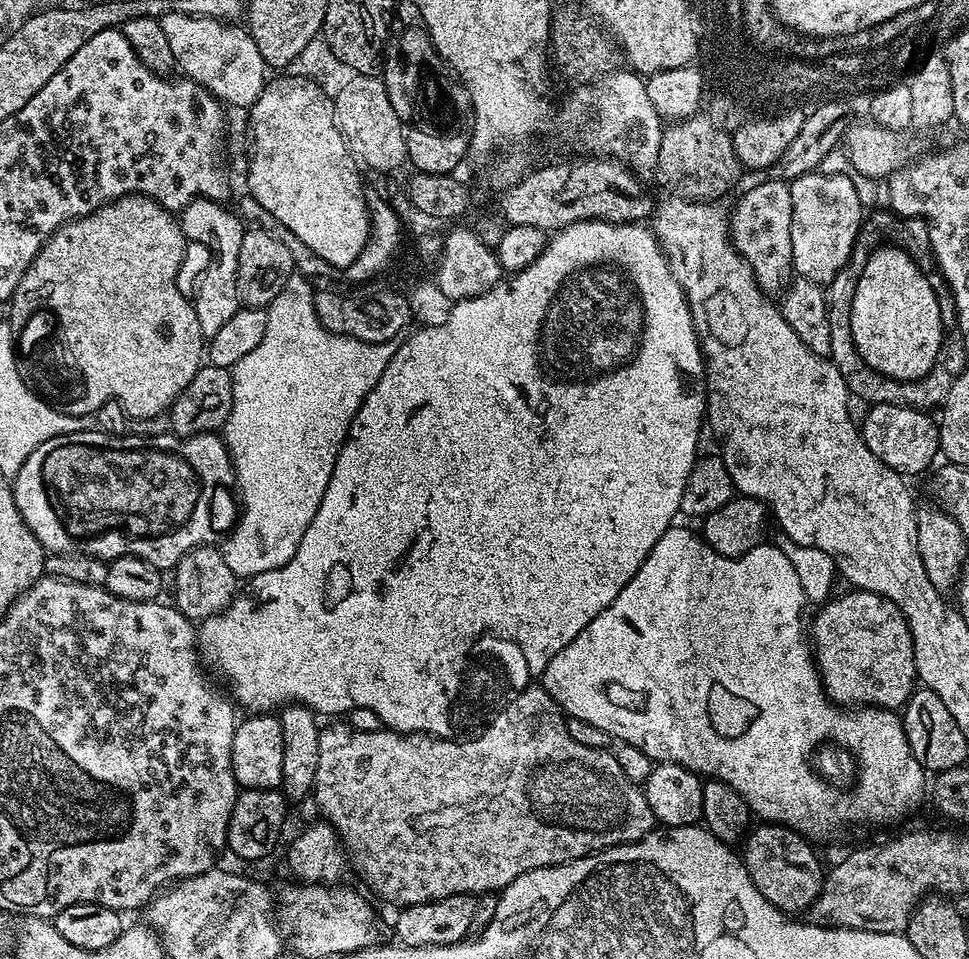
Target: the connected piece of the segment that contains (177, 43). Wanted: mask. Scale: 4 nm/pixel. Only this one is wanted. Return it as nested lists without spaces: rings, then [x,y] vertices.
[[[176,11],[161,16],[159,22],[176,59],[175,67],[184,71],[181,73],[187,79],[203,86],[221,105],[251,109],[264,89],[266,65],[254,38],[243,27],[222,20],[184,16]]]

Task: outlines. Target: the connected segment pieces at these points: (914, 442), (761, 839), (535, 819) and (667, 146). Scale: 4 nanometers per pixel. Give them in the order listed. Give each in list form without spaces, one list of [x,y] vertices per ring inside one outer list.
[[[877,402],[867,411],[868,417],[862,423],[862,435],[868,449],[883,464],[901,474],[924,472],[928,467],[933,467],[932,459],[940,452],[940,429],[937,421],[927,411],[904,408],[900,402]]]
[[[767,822],[753,827],[743,841],[742,861],[754,886],[775,908],[785,914],[807,913],[818,898],[824,885],[825,869],[820,869],[820,860],[811,843],[799,832],[783,828],[780,824]]]
[[[527,686],[526,688],[519,690],[515,693],[499,709],[499,712],[495,714],[483,731],[480,732],[475,738],[468,738],[461,742],[459,739],[436,739],[435,736],[429,736],[423,732],[409,732],[407,734],[401,734],[391,730],[381,730],[379,732],[356,732],[352,728],[349,728],[347,723],[344,722],[332,722],[327,726],[321,727],[320,741],[318,742],[318,774],[316,775],[316,787],[314,789],[314,801],[320,807],[320,812],[326,823],[336,831],[336,835],[342,845],[343,851],[346,853],[347,859],[354,867],[360,871],[360,876],[381,896],[384,900],[389,900],[390,903],[396,904],[395,906],[407,906],[409,904],[425,904],[431,900],[441,900],[447,896],[466,896],[469,894],[479,894],[482,892],[494,892],[499,893],[510,882],[514,882],[522,874],[526,874],[530,870],[538,870],[539,868],[549,868],[555,864],[569,864],[572,860],[577,860],[583,856],[593,856],[595,852],[601,852],[607,848],[613,848],[616,844],[632,844],[635,840],[641,840],[643,836],[647,836],[649,832],[653,831],[654,821],[652,818],[652,811],[650,806],[646,802],[643,791],[637,785],[628,780],[626,774],[622,772],[618,762],[615,760],[611,751],[602,748],[591,748],[590,746],[582,746],[578,742],[574,742],[574,738],[570,738],[568,733],[568,723],[563,712],[557,707],[556,703],[550,698],[550,694],[542,686]]]
[[[708,114],[687,116],[685,120],[677,120],[669,123],[662,134],[662,146],[658,150],[658,172],[661,172],[685,200],[693,202],[720,202],[723,196],[736,184],[736,179],[742,173],[740,159],[734,154],[732,137],[728,132],[724,133],[718,125],[712,121]]]

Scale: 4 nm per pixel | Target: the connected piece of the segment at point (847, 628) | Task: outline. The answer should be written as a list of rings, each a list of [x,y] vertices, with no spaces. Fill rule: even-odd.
[[[848,590],[845,596],[829,599],[821,608],[824,609],[810,620],[810,644],[829,700],[837,706],[903,709],[917,687],[918,677],[910,626],[900,607],[873,592]]]

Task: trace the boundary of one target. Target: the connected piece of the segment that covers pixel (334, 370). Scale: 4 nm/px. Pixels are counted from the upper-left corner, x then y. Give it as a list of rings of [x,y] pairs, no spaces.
[[[300,273],[289,276],[281,294],[266,308],[266,332],[262,341],[231,369],[232,409],[224,423],[222,439],[228,447],[232,471],[236,473],[235,487],[238,500],[240,496],[244,503],[244,513],[222,545],[222,553],[226,565],[238,578],[251,578],[266,570],[281,568],[294,558],[294,550],[298,550],[298,542],[302,542],[326,494],[334,462],[354,414],[404,341],[404,336],[399,335],[384,343],[370,344],[327,331],[314,310],[315,291],[310,284]]]

